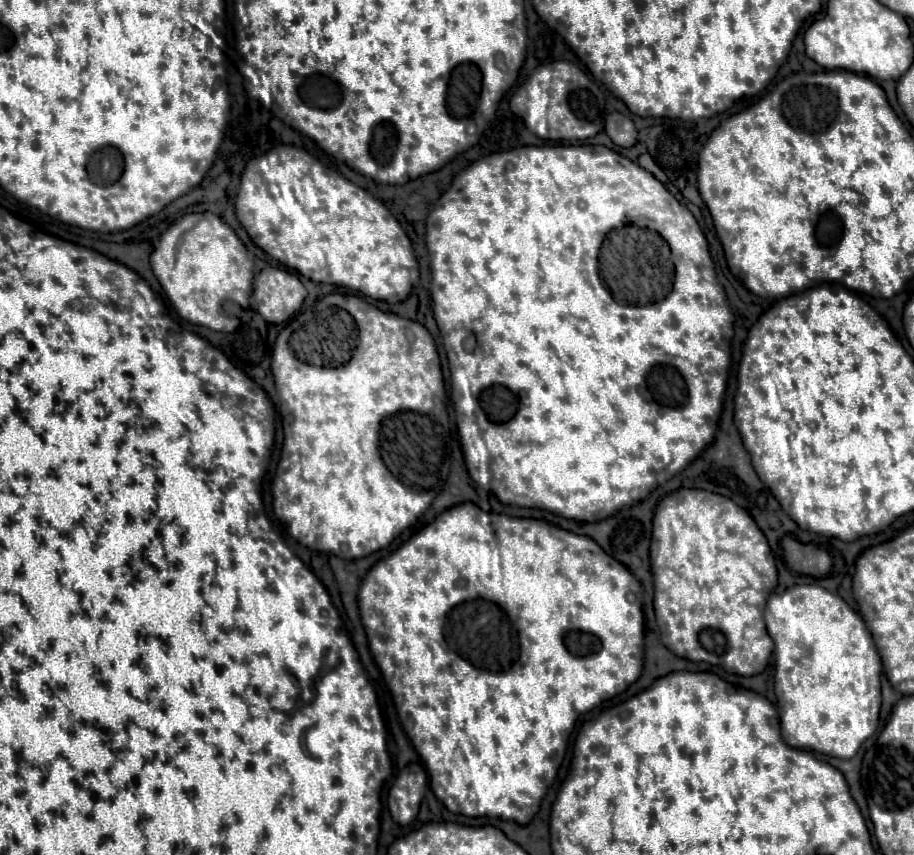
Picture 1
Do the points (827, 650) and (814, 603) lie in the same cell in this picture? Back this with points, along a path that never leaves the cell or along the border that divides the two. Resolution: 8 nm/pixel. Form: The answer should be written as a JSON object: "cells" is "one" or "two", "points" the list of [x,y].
{"cells":"one","points":[[822,627]]}

